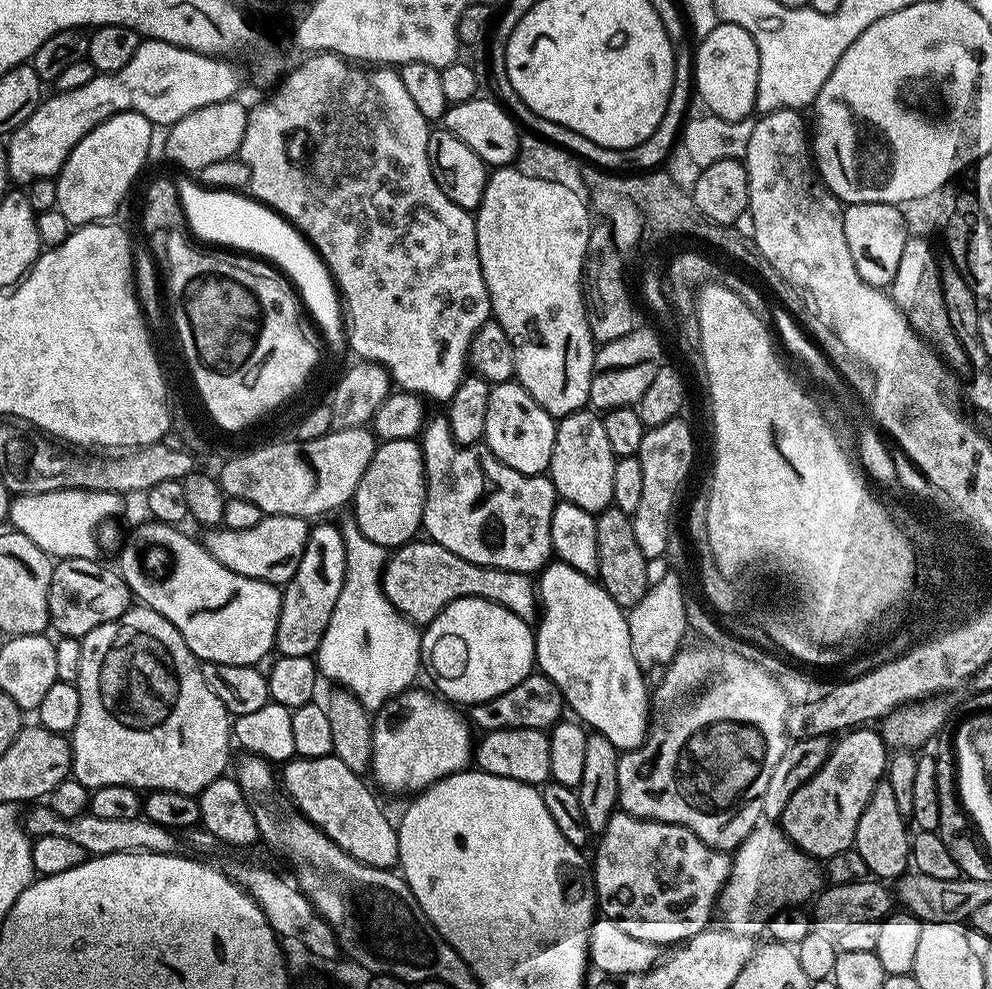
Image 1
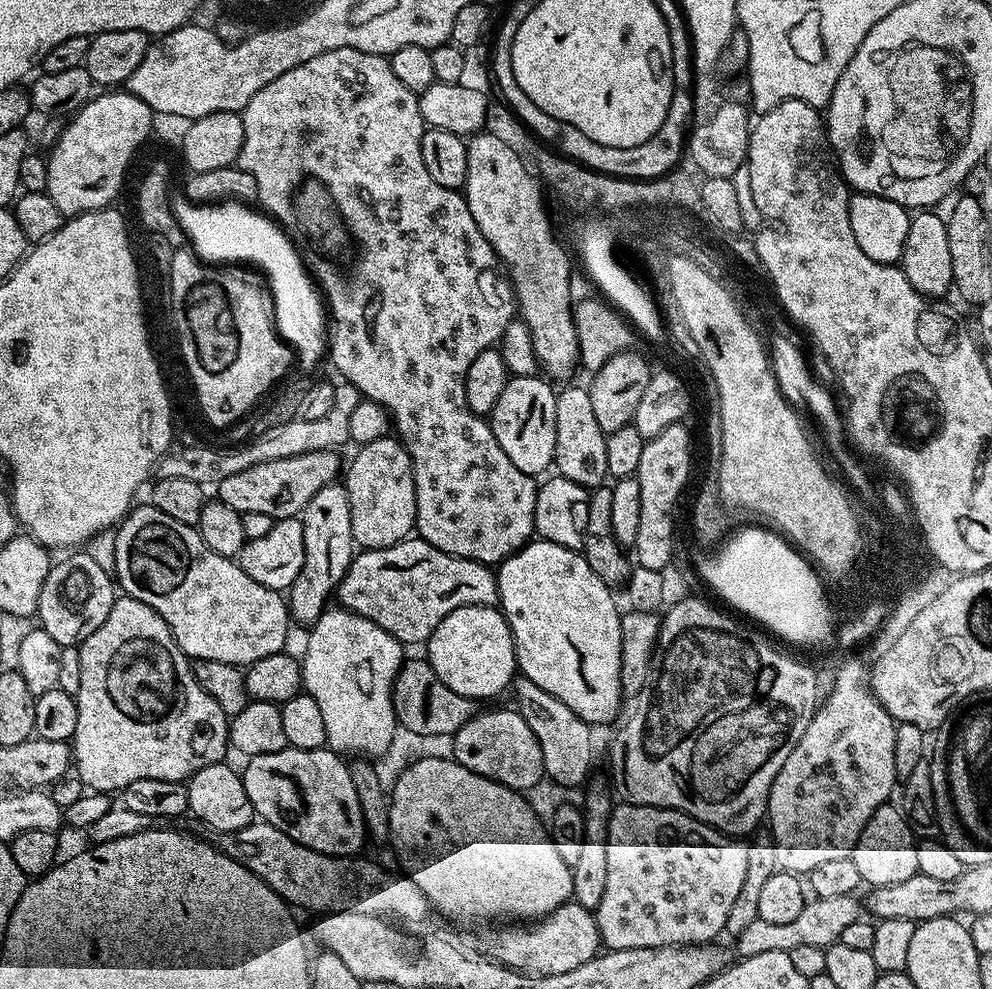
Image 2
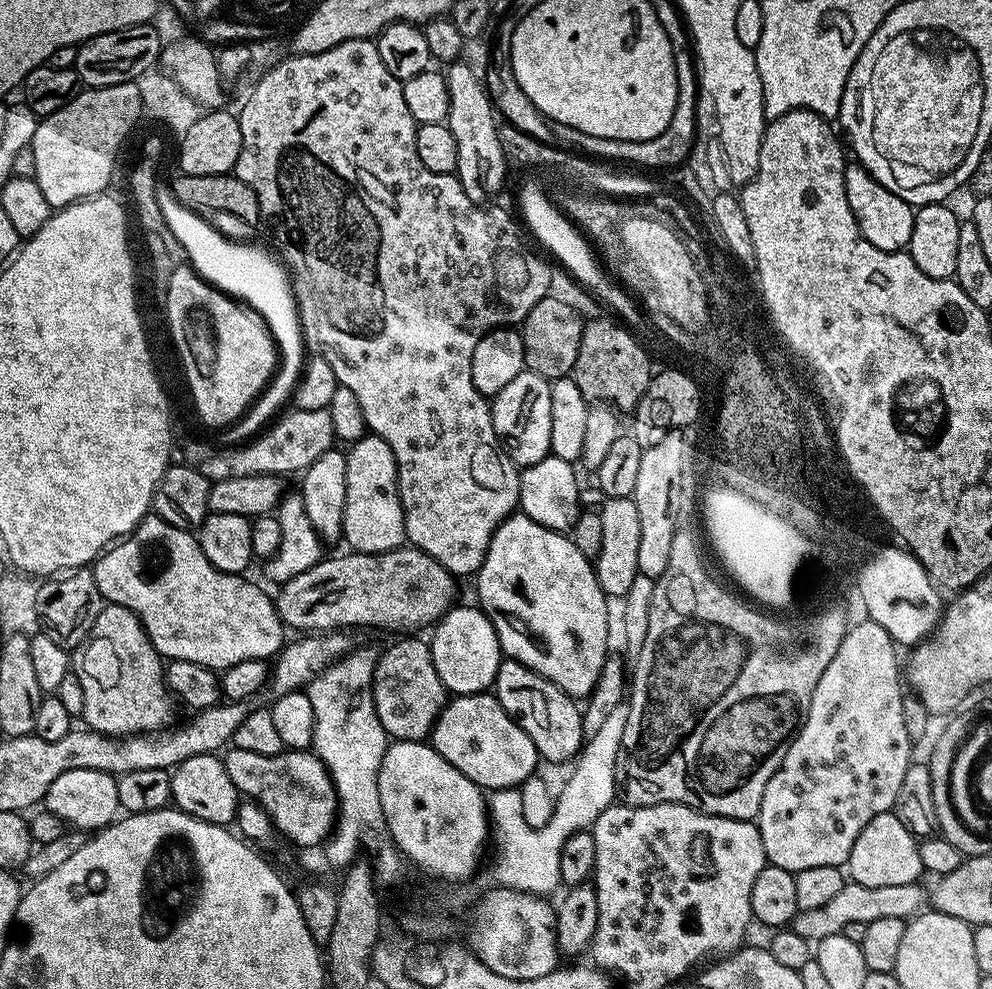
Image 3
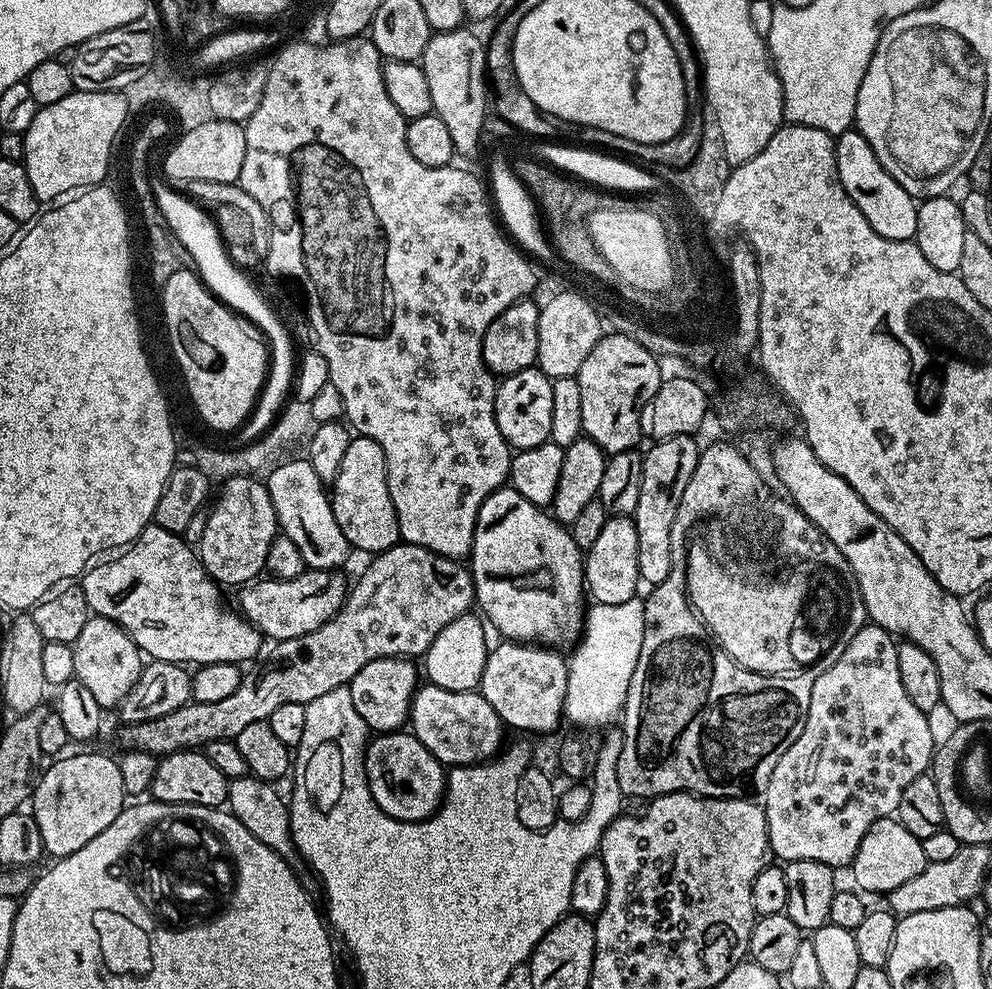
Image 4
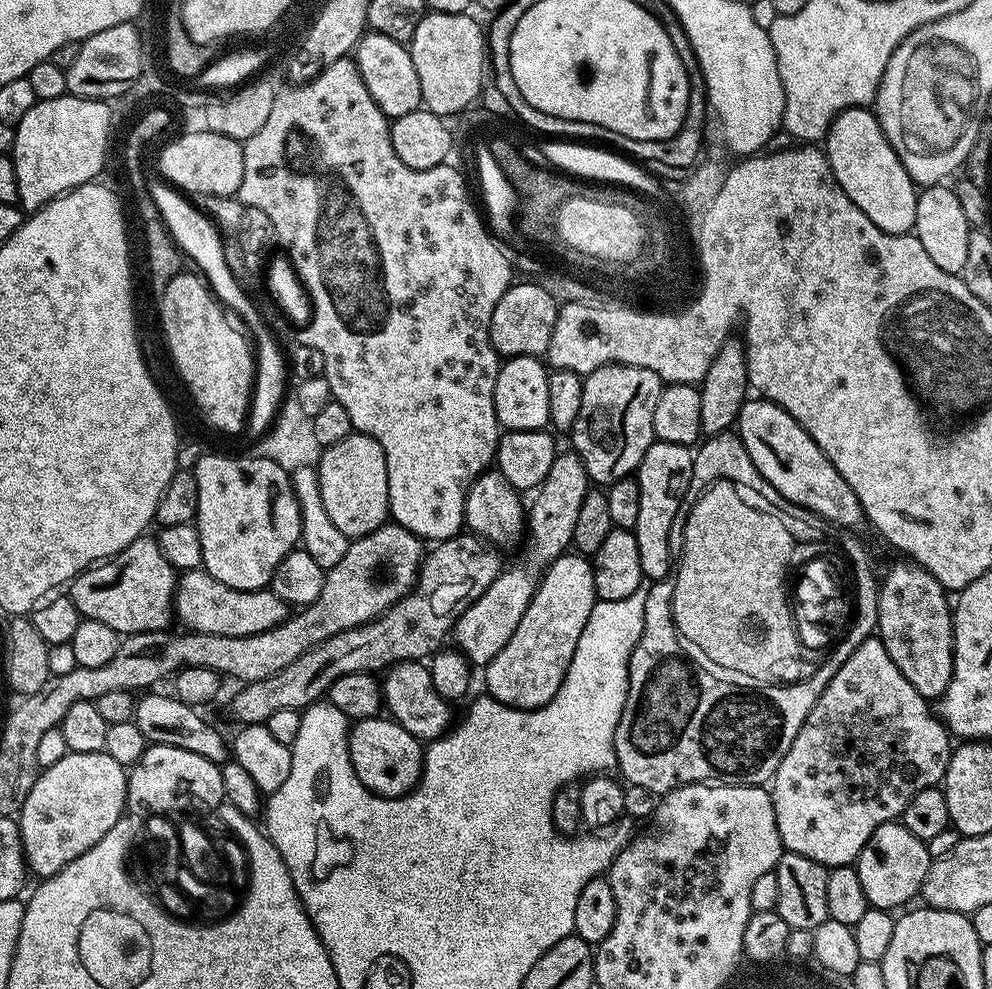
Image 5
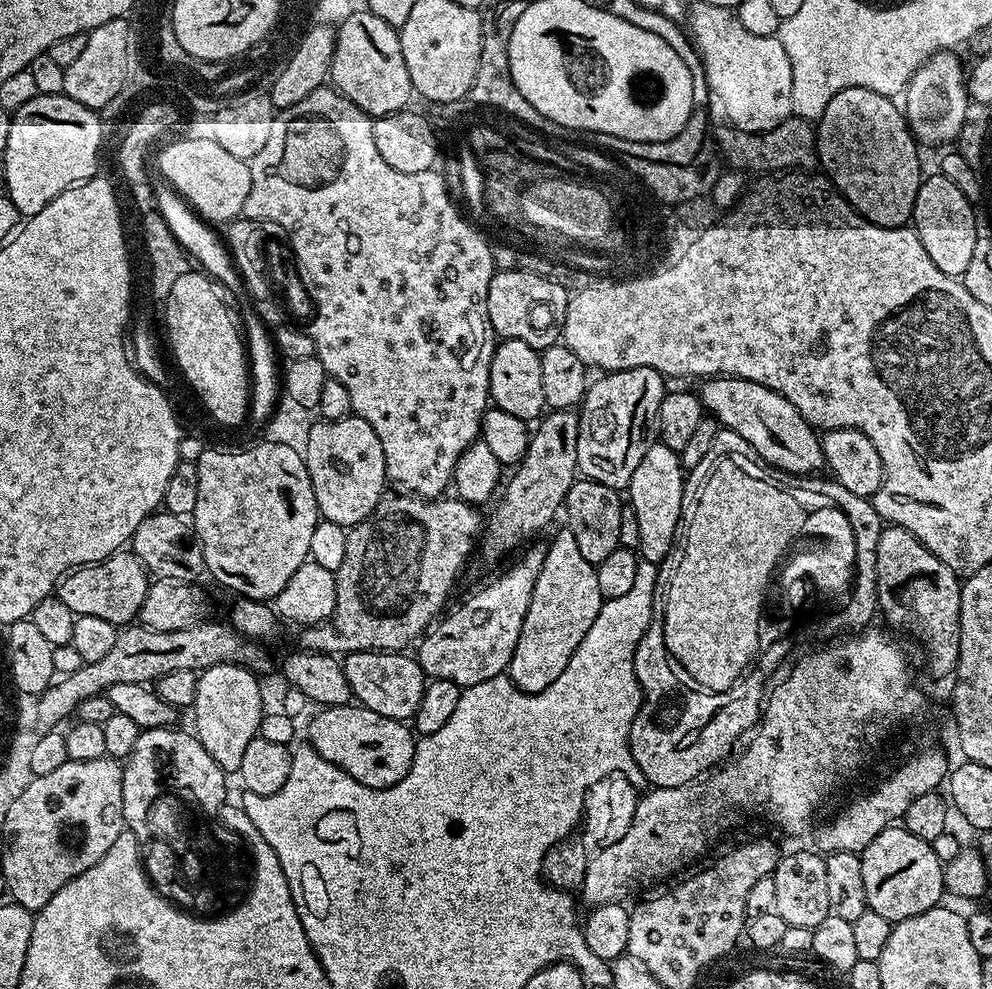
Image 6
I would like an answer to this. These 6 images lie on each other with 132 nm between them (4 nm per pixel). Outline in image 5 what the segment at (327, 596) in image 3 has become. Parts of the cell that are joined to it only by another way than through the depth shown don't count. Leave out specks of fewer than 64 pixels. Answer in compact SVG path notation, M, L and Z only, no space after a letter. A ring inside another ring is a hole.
M203 567L181 571L176 581L174 616L181 620L189 632L222 634L226 638L242 638L250 634L262 634L278 626L290 615L289 605L268 588L258 590L234 590L226 582L218 582Z

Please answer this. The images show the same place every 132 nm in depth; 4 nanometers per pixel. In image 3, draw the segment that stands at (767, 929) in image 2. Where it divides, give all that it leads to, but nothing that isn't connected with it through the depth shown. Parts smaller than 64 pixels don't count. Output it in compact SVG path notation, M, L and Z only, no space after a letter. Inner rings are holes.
M920 882L906 886L862 886L845 883L844 888L838 890L838 895L826 902L826 906L818 906L818 910L809 912L797 912L796 919L790 925L791 931L802 934L802 938L809 942L815 942L822 938L841 935L846 926L850 926L850 922L869 924L878 918L902 918L907 921L925 907L926 888L924 892L922 885Z

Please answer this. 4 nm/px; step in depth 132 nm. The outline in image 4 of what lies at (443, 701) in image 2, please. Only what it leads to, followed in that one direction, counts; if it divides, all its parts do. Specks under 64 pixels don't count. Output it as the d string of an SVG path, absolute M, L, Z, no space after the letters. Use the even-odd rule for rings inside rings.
M402 656L390 658L374 658L374 662L366 662L358 674L350 681L347 688L354 701L354 710L362 717L362 722L373 733L399 732L409 723L412 715L412 699L418 687L416 668L411 659Z

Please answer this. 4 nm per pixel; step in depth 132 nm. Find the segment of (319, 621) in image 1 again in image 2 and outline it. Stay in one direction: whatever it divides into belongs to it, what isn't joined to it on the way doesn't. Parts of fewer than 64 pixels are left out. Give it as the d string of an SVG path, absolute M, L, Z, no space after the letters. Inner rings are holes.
M333 482L322 486L311 498L302 513L302 534L306 542L306 554L298 578L294 578L286 592L286 603L291 619L311 626L329 607L337 586L346 570L352 565L354 541L350 526L350 498L343 483Z

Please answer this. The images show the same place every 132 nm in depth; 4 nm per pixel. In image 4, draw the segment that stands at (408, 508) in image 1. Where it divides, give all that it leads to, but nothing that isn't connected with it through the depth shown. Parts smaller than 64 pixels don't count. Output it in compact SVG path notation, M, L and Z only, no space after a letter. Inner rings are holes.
M357 435L350 446L346 446L342 466L338 466L338 474L330 485L330 499L338 527L342 534L346 534L346 542L355 551L357 548L360 552L375 554L401 543L398 514L394 514L394 502L390 502L386 458L378 442Z

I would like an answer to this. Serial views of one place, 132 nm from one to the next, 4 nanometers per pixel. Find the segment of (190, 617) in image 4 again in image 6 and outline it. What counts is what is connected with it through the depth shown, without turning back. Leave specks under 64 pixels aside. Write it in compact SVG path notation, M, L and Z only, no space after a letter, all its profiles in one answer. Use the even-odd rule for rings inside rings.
M121 550L97 564L74 568L58 585L58 595L77 616L106 618L117 626L128 626L140 615L142 600L150 583L149 573L131 551Z

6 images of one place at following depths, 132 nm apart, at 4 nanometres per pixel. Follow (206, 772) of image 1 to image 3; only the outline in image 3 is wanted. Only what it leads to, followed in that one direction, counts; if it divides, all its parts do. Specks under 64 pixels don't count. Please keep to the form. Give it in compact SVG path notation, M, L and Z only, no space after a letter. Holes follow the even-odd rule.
M105 603L94 622L92 632L74 656L74 674L82 686L83 723L103 736L139 736L142 732L158 732L173 723L173 693L166 679L166 664L152 645L144 624L126 606Z

